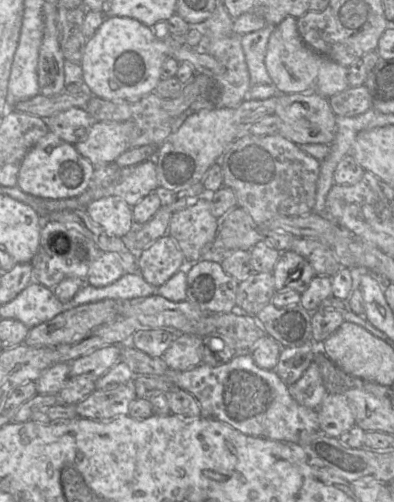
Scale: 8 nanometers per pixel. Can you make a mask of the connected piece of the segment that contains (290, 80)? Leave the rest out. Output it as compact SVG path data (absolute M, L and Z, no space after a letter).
M294 17L284 19L270 35L265 66L278 93L314 92L330 98L349 87L348 67L342 66L308 47L298 32L297 19Z

